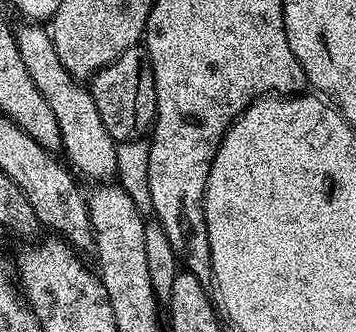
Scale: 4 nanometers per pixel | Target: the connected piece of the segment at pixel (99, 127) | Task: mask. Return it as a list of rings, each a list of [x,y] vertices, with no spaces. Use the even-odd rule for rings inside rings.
[[[42,24],[22,25],[26,26],[17,27],[16,30],[20,57],[24,60],[24,68],[28,68],[28,76],[32,76],[36,88],[40,88],[40,96],[44,96],[44,100],[48,100],[48,108],[52,108],[53,114],[56,115],[56,124],[60,128],[62,137],[60,150],[61,153],[66,153],[65,161],[68,163],[69,169],[83,179],[85,179],[84,177],[91,178],[91,183],[94,184],[102,184],[113,179],[116,175],[118,148],[114,138],[108,136],[108,128],[104,128],[104,120],[100,116],[100,108],[96,108],[96,100],[92,100],[89,89],[80,84],[79,79],[73,78],[64,68],[64,64],[60,64],[60,56],[56,56],[56,48],[50,39],[49,29]]]

